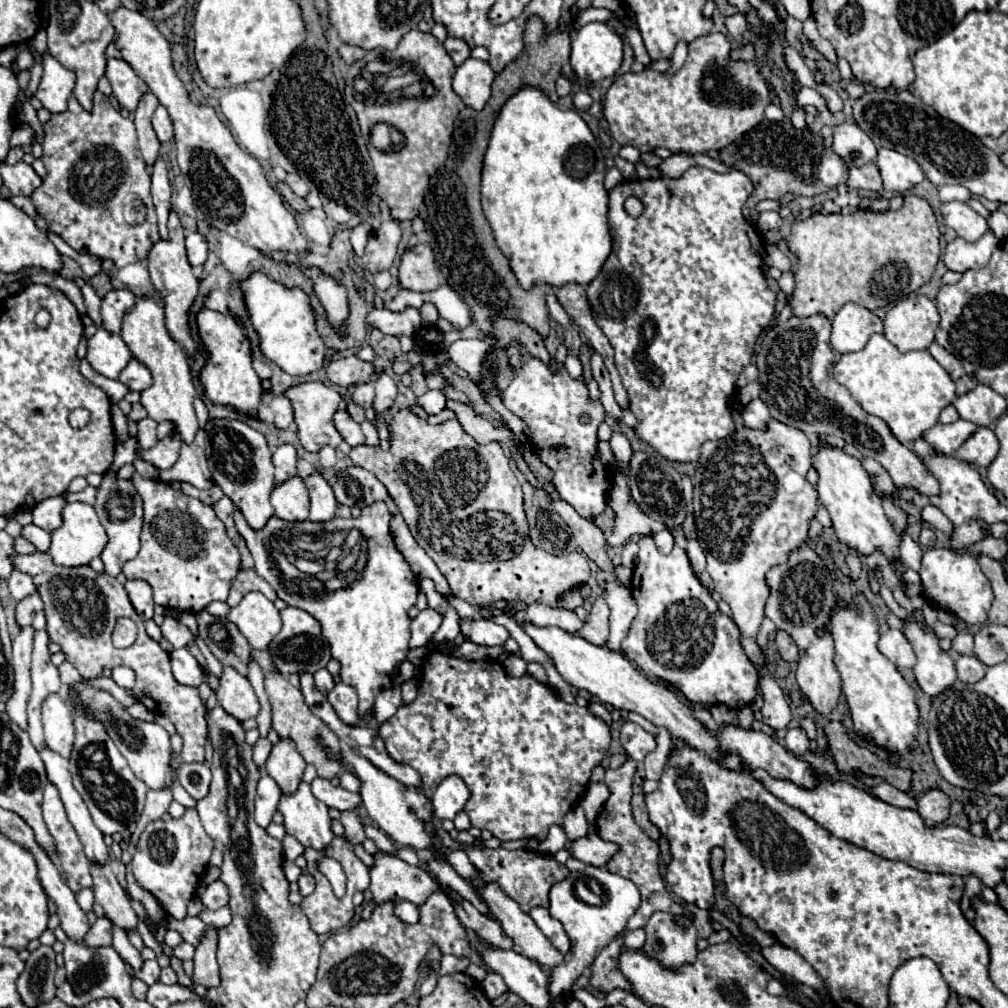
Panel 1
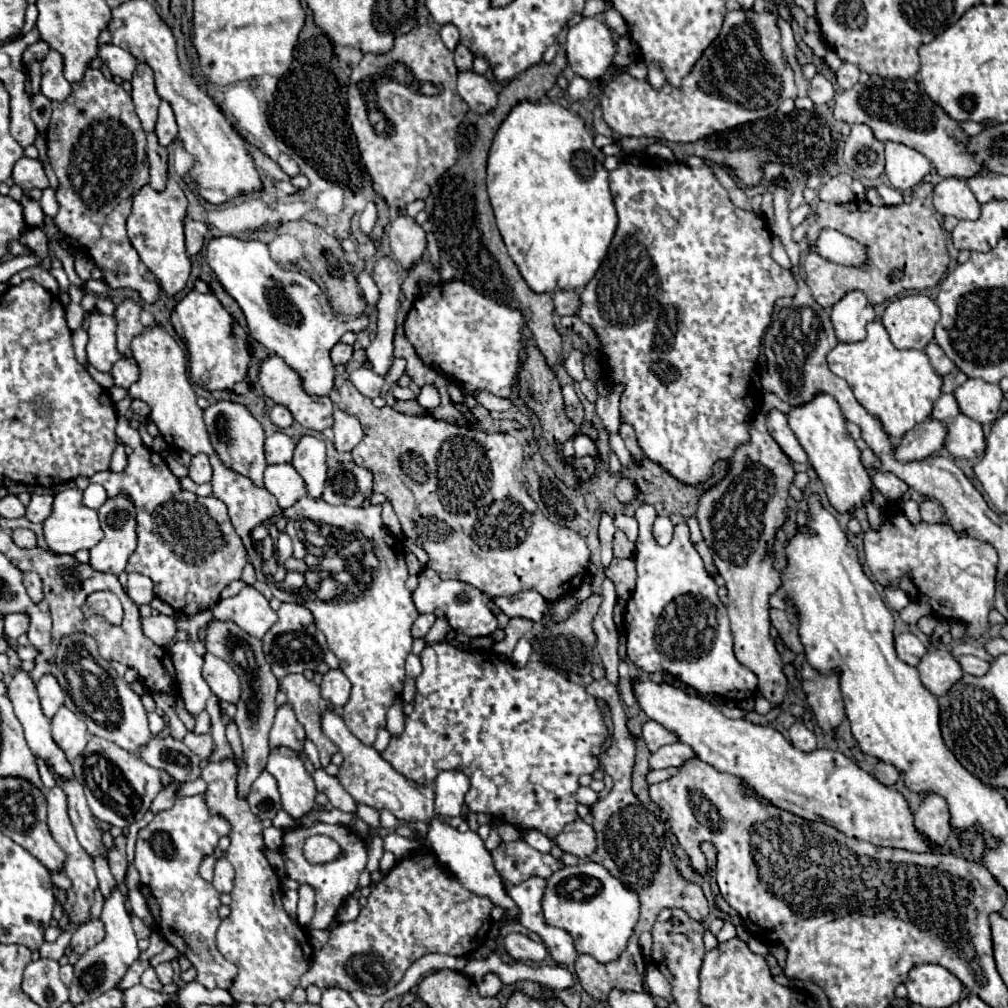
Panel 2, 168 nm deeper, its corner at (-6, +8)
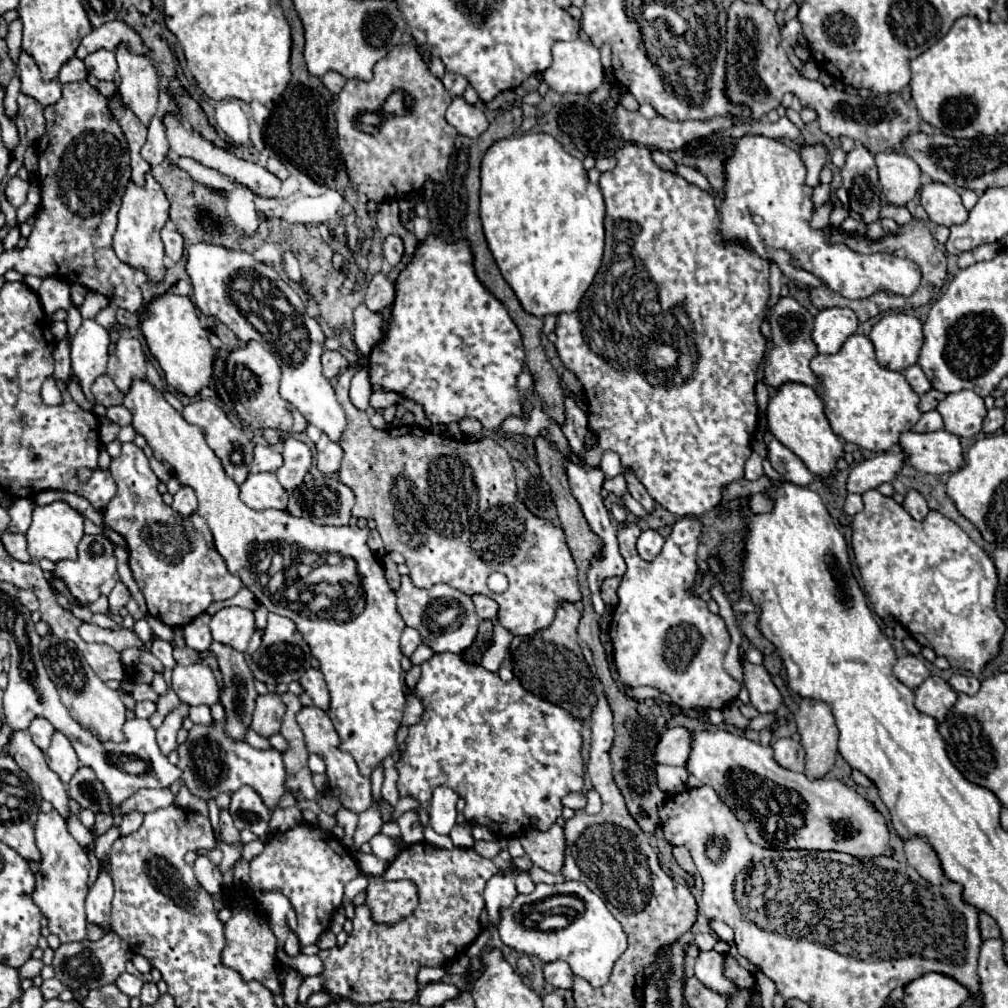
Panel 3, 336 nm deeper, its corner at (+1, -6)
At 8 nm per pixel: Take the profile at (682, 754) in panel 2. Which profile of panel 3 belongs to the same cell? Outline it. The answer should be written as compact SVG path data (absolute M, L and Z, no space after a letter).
M657 765L657 785L661 791L671 793L675 787L687 783L687 769L685 767L669 767L669 765Z

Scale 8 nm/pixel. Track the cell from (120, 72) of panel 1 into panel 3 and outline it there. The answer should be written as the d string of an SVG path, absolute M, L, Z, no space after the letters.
M97 49L93 53L89 53L83 59L87 71L91 75L95 75L101 81L113 81L115 73L117 73L117 61L115 61L115 53L113 51L105 51L105 49Z

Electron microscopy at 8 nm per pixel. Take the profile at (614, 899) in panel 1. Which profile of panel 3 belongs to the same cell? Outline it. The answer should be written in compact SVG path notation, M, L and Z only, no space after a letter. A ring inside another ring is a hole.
M565 881L565 883L561 883L561 885L545 885L545 883L539 883L531 895L519 895L519 897L511 903L511 907L501 909L501 919L499 919L497 931L499 931L499 935L501 935L501 941L503 941L507 947L511 947L511 949L515 949L515 951L519 951L519 953L535 955L535 957L539 957L543 963L551 963L551 961L557 961L557 959L567 961L567 963L571 965L571 971L573 971L575 975L583 977L583 979L585 979L589 985L593 985L593 987L601 987L601 985L605 985L605 983L609 981L609 975L611 975L611 969L613 969L615 961L617 961L617 959L625 953L625 949L627 949L627 935L623 933L619 921L609 913L605 901L603 901L601 897L597 897L593 891L589 891L589 889L587 889L583 883L579 883L579 881ZM547 915L563 915L563 917L569 921L569 925L563 927L563 929L551 929L551 931L547 931L547 935L545 935L547 939L535 939L535 937L529 939L529 933L527 933L527 931L537 931L537 935L539 935L539 927L535 925L537 919L533 919L533 917L547 917ZM551 933L553 933L555 937L561 937L561 935L565 933L565 935L569 935L569 937L565 937L565 939L549 939Z

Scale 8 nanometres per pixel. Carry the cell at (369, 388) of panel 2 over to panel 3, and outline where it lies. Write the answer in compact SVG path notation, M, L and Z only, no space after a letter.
M373 393L371 395L371 407L373 409L385 409L391 405L399 405L401 399L397 393Z

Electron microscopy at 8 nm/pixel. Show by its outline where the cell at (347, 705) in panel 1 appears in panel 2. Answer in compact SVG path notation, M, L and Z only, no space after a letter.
M330 669L324 675L320 689L322 689L322 699L340 709L340 707L344 707L348 703L348 697L350 697L350 691L352 691L352 683L348 681L348 677L342 671Z

